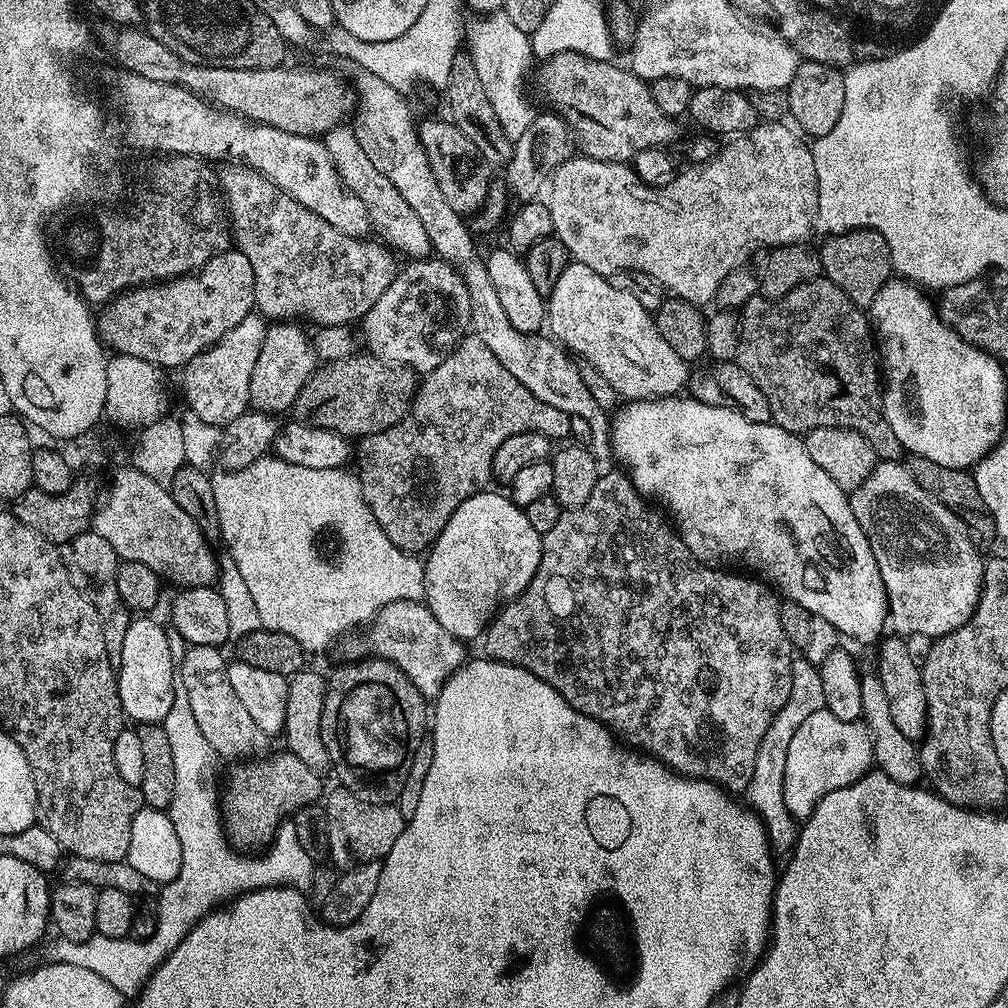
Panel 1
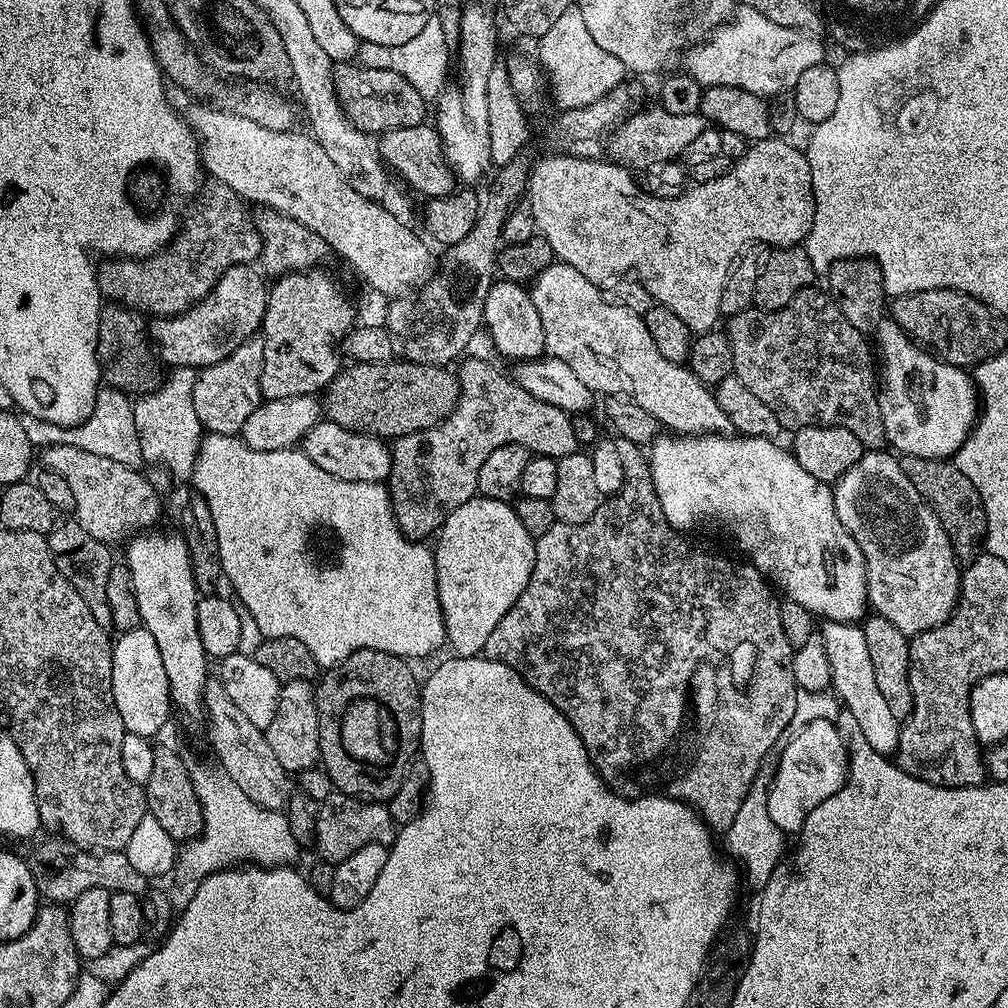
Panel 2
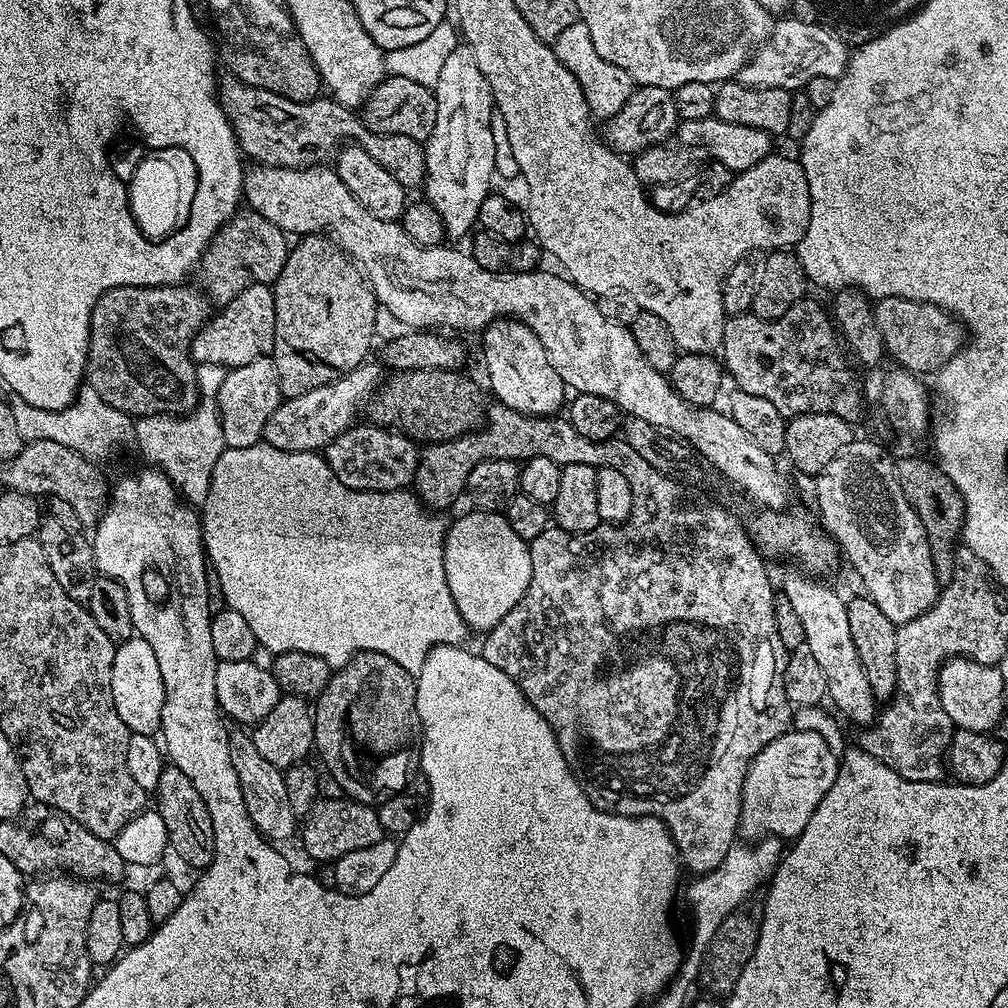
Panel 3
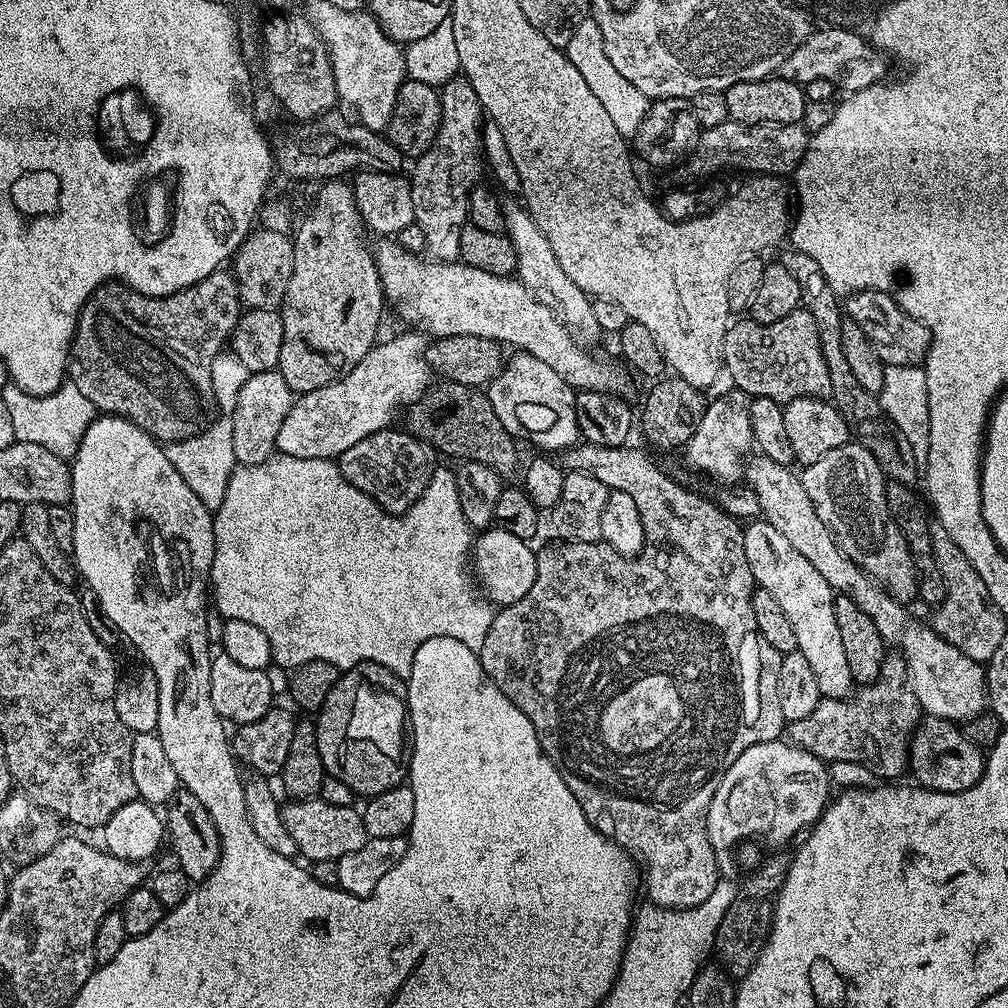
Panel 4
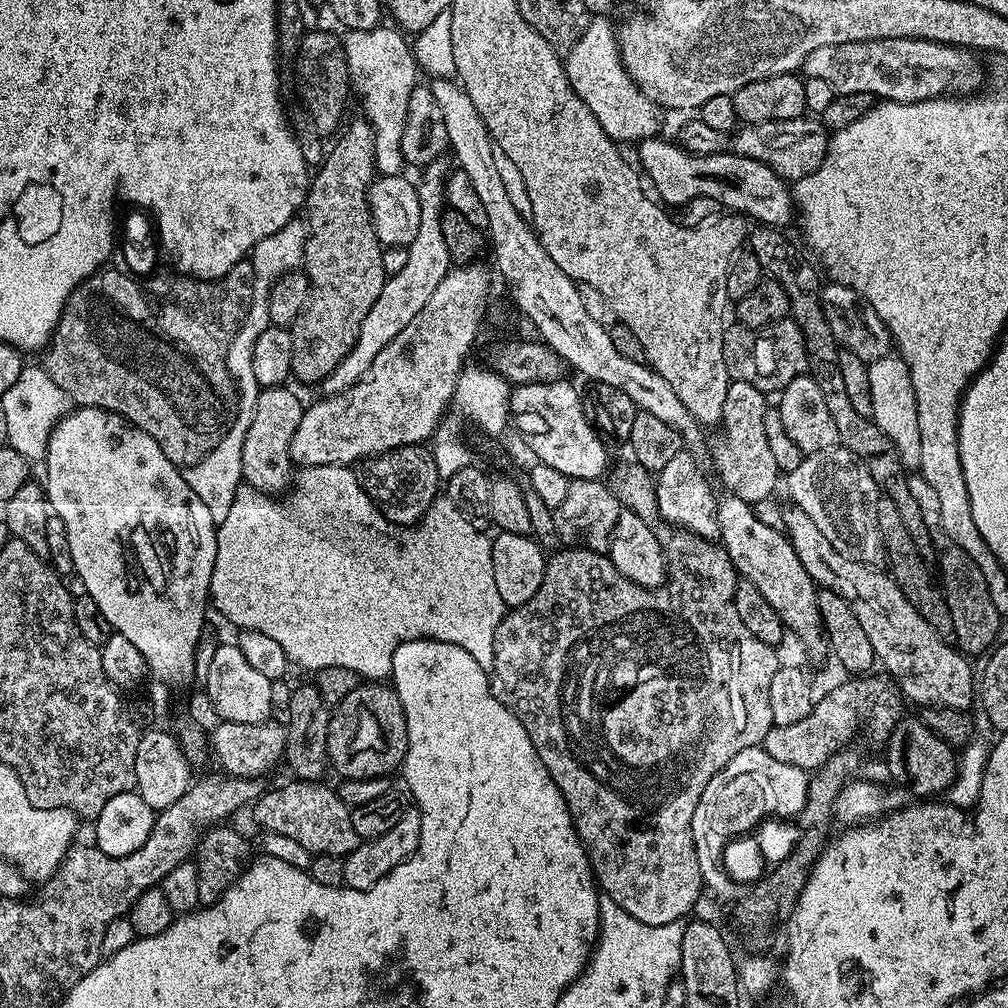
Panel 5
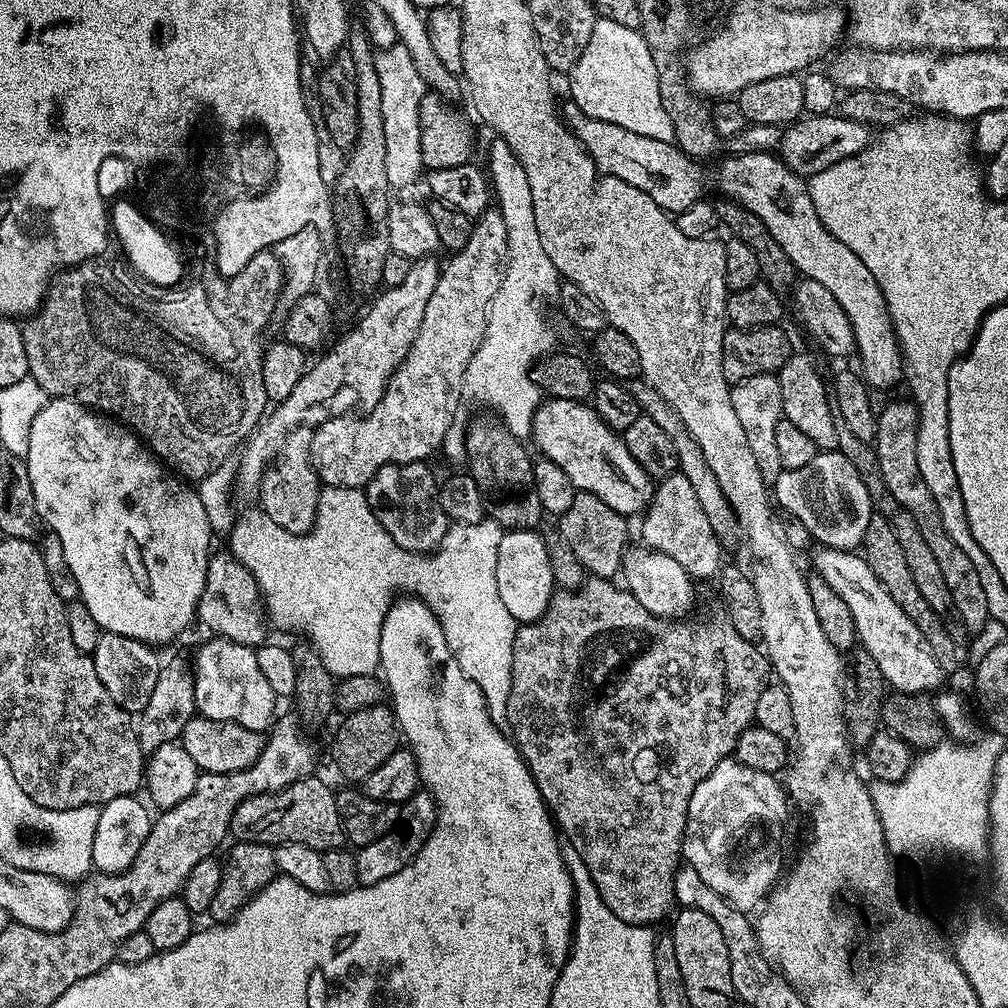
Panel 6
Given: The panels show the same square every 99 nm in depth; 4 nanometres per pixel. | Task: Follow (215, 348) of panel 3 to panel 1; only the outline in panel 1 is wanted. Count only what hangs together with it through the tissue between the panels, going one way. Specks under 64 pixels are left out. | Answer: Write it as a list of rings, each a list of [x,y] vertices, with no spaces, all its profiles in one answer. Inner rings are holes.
[[[239,250],[217,252],[216,256],[210,258],[210,262],[195,274],[177,276],[175,280],[153,282],[121,292],[101,311],[105,311],[104,313],[99,313],[98,335],[107,347],[109,344],[113,348],[113,353],[142,358],[164,370],[180,370],[199,352],[206,351],[227,332],[234,330],[234,326],[238,326],[242,318],[253,315],[255,308],[254,266],[250,266],[248,255]]]

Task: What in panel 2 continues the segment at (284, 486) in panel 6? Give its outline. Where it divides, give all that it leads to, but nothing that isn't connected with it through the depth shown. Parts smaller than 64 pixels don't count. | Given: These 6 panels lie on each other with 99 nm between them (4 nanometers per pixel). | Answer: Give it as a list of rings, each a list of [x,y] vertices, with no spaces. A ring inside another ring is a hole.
[[[260,338],[244,340],[238,350],[209,368],[199,369],[193,386],[194,408],[203,427],[208,432],[217,432],[227,436],[240,433],[246,418],[262,402],[260,394],[260,375],[262,374],[262,350],[264,341]]]

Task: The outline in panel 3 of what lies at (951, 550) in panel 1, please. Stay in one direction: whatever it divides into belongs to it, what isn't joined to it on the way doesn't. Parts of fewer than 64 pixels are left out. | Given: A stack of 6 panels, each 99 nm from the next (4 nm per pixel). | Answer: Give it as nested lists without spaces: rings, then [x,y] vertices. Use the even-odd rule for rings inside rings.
[[[853,438],[815,477],[816,508],[820,511],[819,523],[825,532],[836,541],[843,559],[852,563],[854,571],[860,575],[864,583],[863,591],[897,626],[918,618],[930,606],[934,606],[940,595],[941,585],[934,570],[932,547],[928,541],[926,530],[918,518],[918,514],[910,506],[906,494],[902,494],[902,486],[896,477],[896,460],[888,457],[888,452],[880,444],[872,440]]]

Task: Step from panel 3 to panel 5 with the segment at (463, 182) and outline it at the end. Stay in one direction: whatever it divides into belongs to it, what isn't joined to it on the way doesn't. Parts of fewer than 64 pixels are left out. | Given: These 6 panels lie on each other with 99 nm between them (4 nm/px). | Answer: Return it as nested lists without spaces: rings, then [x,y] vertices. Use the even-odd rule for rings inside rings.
[[[441,158],[427,165],[423,169],[424,177],[416,184],[418,202],[422,206],[422,222],[418,226],[418,234],[414,242],[407,246],[408,256],[405,258],[405,265],[398,273],[389,275],[382,286],[382,294],[378,294],[378,302],[370,306],[370,314],[366,314],[366,319],[362,322],[362,330],[358,330],[358,342],[334,366],[334,370],[322,382],[325,393],[344,392],[350,386],[354,386],[359,380],[365,379],[372,371],[374,358],[385,349],[386,345],[394,342],[402,330],[406,330],[406,325],[430,302],[430,294],[438,290],[438,282],[446,278],[448,269],[453,267],[450,258],[450,250],[446,250],[446,237],[442,234],[442,218],[446,211],[444,193],[446,191],[446,181],[450,175],[450,164],[448,168],[447,159]]]

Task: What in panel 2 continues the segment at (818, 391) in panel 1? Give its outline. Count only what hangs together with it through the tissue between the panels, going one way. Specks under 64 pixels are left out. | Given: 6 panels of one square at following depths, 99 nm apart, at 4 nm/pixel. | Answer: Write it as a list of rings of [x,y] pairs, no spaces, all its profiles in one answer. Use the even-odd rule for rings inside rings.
[[[809,286],[803,292],[788,303],[785,308],[778,308],[774,312],[764,312],[753,306],[740,312],[737,316],[731,317],[727,321],[726,331],[728,341],[732,347],[732,357],[734,358],[734,375],[742,382],[742,386],[747,386],[753,394],[758,394],[758,398],[762,398],[762,402],[766,402],[766,406],[770,406],[770,410],[774,410],[774,414],[778,418],[781,429],[795,430],[797,428],[805,428],[806,426],[814,426],[821,424],[822,426],[838,426],[850,430],[850,434],[854,434],[854,438],[858,438],[858,442],[865,450],[880,450],[886,444],[886,429],[884,426],[884,414],[882,411],[882,400],[878,395],[878,372],[872,369],[872,360],[874,364],[874,352],[868,349],[868,344],[861,333],[854,329],[844,321],[844,315],[836,308],[835,300],[831,299],[827,291],[815,292],[815,287]]]

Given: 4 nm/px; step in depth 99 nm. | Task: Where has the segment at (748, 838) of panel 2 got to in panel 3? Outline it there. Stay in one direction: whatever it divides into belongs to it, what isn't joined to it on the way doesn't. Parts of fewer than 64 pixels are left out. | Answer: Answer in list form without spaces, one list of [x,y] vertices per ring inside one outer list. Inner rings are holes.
[[[765,835],[755,842],[737,842],[732,845],[731,850],[722,858],[720,865],[714,870],[703,873],[696,884],[696,889],[692,892],[692,916],[696,919],[696,929],[692,932],[692,952],[683,957],[682,976],[686,979],[695,981],[700,970],[701,953],[704,947],[710,942],[714,930],[738,906],[738,902],[748,899],[757,891],[756,887],[767,885],[772,879],[772,874],[776,870],[782,855],[781,841],[772,835]]]

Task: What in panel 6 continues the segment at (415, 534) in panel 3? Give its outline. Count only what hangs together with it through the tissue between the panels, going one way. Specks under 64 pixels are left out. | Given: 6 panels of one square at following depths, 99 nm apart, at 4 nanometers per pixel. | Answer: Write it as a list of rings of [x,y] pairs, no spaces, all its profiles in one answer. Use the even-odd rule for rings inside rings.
[[[325,487],[318,498],[316,521],[312,523],[312,529],[303,534],[282,530],[282,526],[278,526],[278,522],[270,519],[263,510],[255,511],[250,513],[249,516],[242,517],[241,515],[235,521],[230,535],[230,541],[232,541],[230,551],[235,560],[242,562],[242,566],[246,566],[246,570],[252,572],[257,586],[260,587],[260,594],[264,598],[267,623],[273,629],[281,628],[284,632],[301,632],[304,635],[301,637],[318,652],[318,658],[322,658],[322,662],[326,662],[326,670],[330,670],[333,678],[370,676],[380,667],[380,634],[382,632],[382,622],[386,618],[388,608],[394,602],[392,592],[396,592],[401,588],[404,591],[401,593],[411,594],[415,599],[424,601],[426,607],[438,618],[438,622],[446,634],[446,646],[450,646],[458,666],[462,666],[462,674],[466,674],[466,678],[470,678],[476,683],[478,690],[482,690],[482,698],[486,702],[490,718],[496,724],[503,725],[505,723],[506,702],[510,698],[510,682],[512,681],[512,647],[514,646],[518,621],[510,614],[510,610],[506,610],[505,604],[502,603],[502,597],[498,594],[498,574],[496,573],[498,570],[498,546],[505,534],[505,529],[501,528],[498,522],[485,518],[479,520],[476,524],[452,524],[439,546],[425,554],[423,552],[402,550],[402,546],[398,546],[398,542],[394,542],[394,538],[390,538],[390,534],[386,534],[386,530],[382,530],[378,518],[374,518],[374,514],[370,510],[367,495],[359,488]]]

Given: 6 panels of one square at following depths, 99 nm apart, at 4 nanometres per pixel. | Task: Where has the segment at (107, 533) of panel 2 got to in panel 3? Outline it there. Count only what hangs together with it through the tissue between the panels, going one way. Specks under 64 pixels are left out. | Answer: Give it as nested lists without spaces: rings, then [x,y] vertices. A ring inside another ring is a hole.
[[[33,440],[25,443],[23,450],[3,465],[3,487],[28,492],[37,498],[66,498],[66,502],[70,502],[70,506],[74,506],[78,513],[81,525],[92,526],[95,525],[106,500],[106,484],[104,488],[104,480],[92,464],[95,463],[89,457],[80,456],[58,442]]]

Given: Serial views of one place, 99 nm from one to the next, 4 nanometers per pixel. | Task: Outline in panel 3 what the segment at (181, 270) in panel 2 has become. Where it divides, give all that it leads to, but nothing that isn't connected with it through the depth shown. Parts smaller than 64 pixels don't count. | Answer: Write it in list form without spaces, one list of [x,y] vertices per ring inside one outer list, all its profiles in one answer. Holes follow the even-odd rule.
[[[238,210],[216,233],[200,259],[199,283],[213,305],[226,305],[251,284],[275,285],[276,279],[282,274],[282,266],[286,266],[289,251],[289,237],[278,226],[274,226],[274,222],[262,218],[262,214],[257,212]]]

